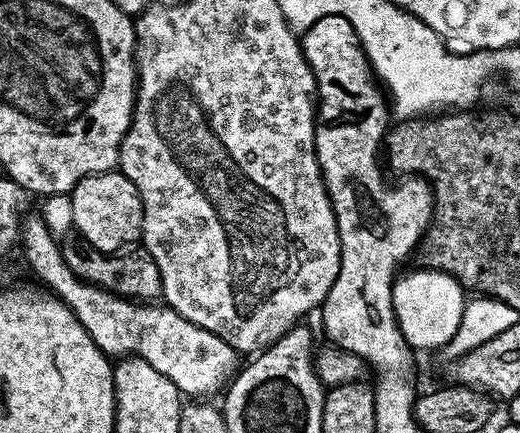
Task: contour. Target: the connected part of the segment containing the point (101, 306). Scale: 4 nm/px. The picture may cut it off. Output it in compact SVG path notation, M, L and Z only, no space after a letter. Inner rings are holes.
M26 217L20 223L19 250L25 253L25 262L33 269L46 291L52 292L71 308L71 312L87 328L87 336L107 356L132 356L147 360L155 372L163 372L171 384L185 396L220 395L228 387L232 377L239 369L238 351L232 350L215 332L191 324L179 312L167 304L146 304L141 300L120 298L98 286L87 284L67 268L63 260L61 245L49 231L44 217ZM161 305L161 306L157 306ZM193 394L193 395L189 395Z

